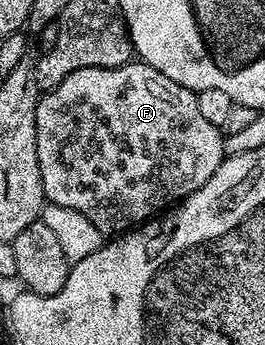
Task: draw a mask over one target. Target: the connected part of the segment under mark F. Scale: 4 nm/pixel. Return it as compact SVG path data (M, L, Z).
M140 59L111 69L72 71L56 88L45 90L36 107L36 159L40 159L43 198L51 205L80 211L103 235L121 235L183 201L204 187L224 160L223 130L204 120L197 98L195 90L160 75Z

